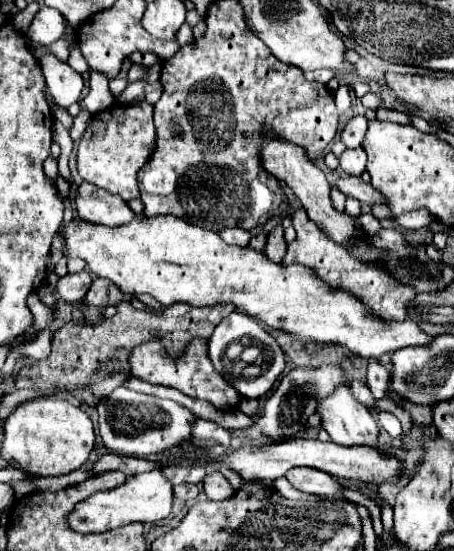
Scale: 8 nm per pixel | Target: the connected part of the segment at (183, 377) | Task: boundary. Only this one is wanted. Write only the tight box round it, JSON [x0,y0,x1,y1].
[130,336,244,412]

